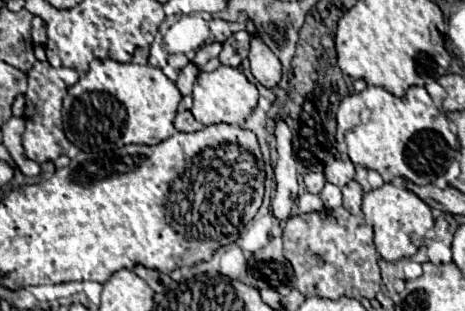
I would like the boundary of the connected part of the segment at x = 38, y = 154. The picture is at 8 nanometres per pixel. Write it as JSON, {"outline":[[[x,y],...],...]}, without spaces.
{"outline":[[[38,61],[28,73],[28,91],[26,91],[26,111],[24,111],[24,121],[26,121],[26,131],[22,135],[26,157],[34,159],[36,163],[44,161],[56,161],[60,155],[66,153],[70,141],[64,135],[62,129],[62,99],[68,91],[78,81],[78,71],[74,69],[54,69],[48,61]]]}

